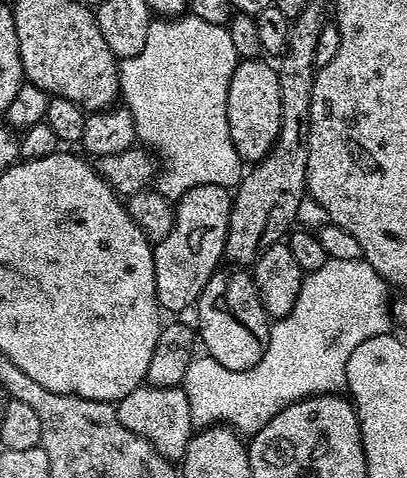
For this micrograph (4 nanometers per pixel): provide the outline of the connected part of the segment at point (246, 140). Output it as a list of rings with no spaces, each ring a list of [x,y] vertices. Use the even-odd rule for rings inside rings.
[[[263,58],[240,59],[229,84],[229,98],[227,99],[229,138],[233,138],[233,146],[237,150],[239,159],[244,162],[264,160],[268,152],[271,151],[271,147],[275,144],[276,138],[279,137],[279,128],[281,127],[281,86],[279,85],[279,74],[272,65],[270,68],[266,62],[268,63]]]

